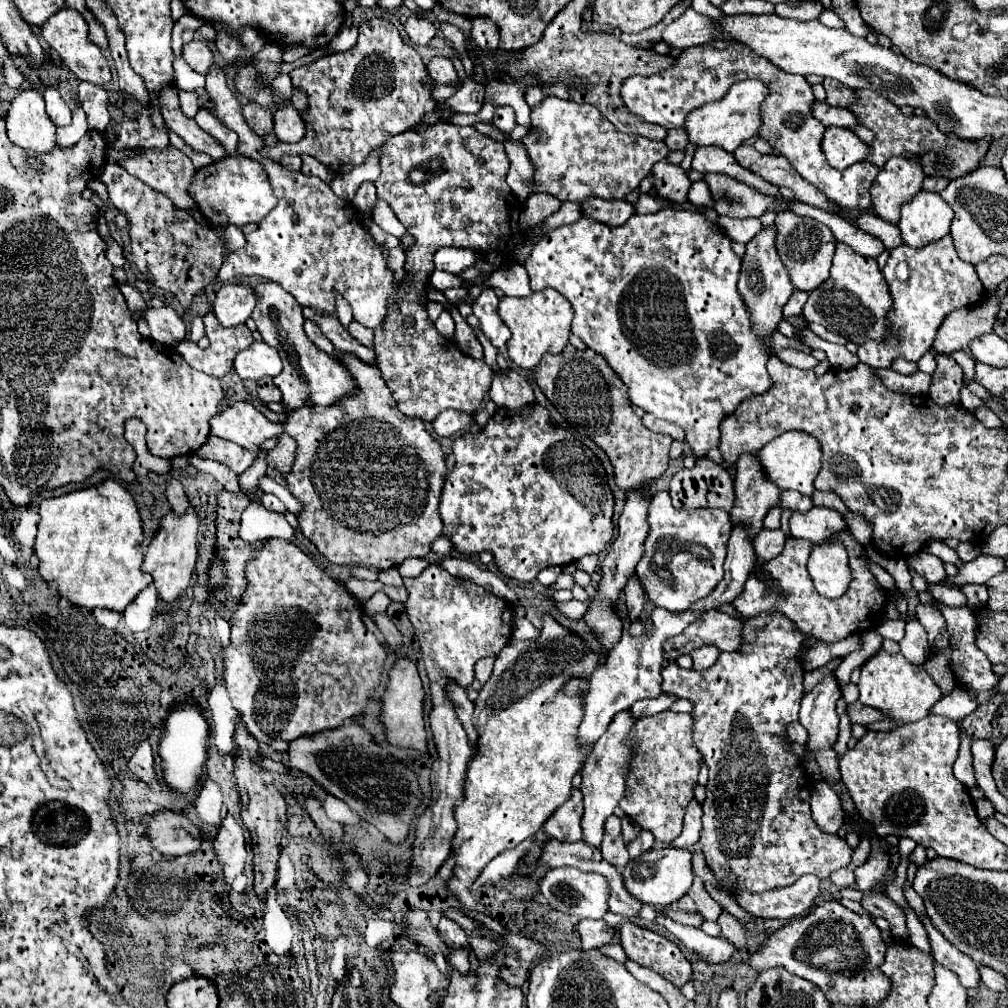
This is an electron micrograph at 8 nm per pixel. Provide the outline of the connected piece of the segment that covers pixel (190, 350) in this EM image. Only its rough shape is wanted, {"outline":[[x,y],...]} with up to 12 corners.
{"outline":[[204,315],[206,349],[183,341],[176,351],[196,371],[224,377],[254,341],[246,325],[220,327]]}

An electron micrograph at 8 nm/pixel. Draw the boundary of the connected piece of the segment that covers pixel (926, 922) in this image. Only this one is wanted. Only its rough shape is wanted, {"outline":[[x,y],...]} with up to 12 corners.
{"outline":[[928,915],[928,933],[936,963],[956,973],[966,989],[978,989],[978,965],[958,951]]}

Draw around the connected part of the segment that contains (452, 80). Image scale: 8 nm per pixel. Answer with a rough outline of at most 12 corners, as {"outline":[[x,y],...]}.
{"outline":[[434,57],[428,73],[436,85],[462,83],[452,61]]}

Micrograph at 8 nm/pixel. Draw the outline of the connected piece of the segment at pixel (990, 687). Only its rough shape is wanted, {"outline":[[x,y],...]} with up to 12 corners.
{"outline":[[930,593],[922,605],[936,605],[948,623],[950,667],[978,703],[994,695],[998,675],[974,645],[972,609],[950,609]]}

